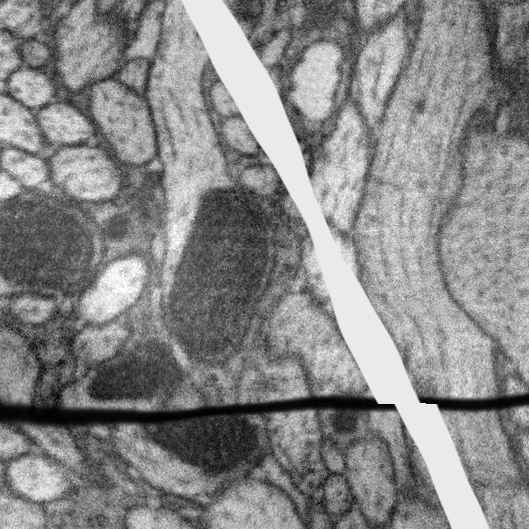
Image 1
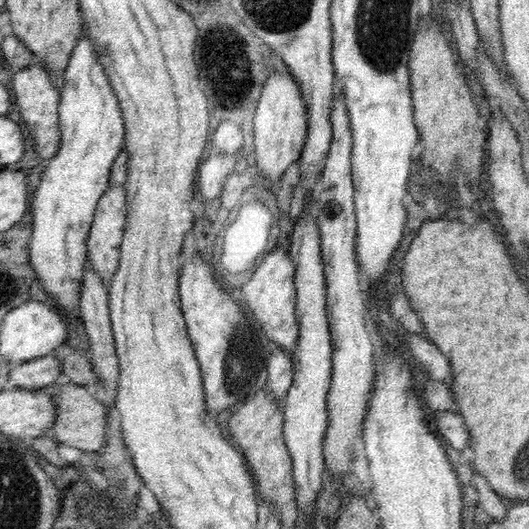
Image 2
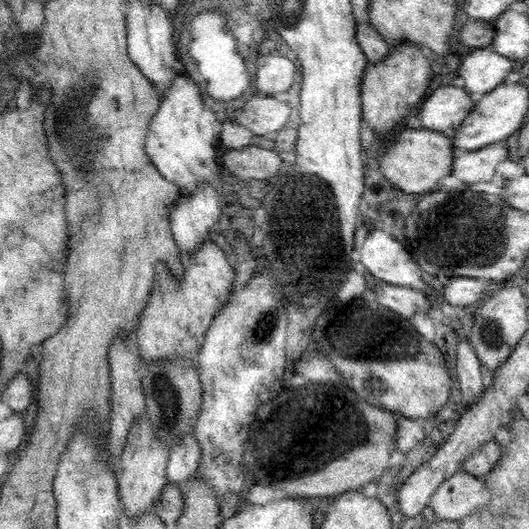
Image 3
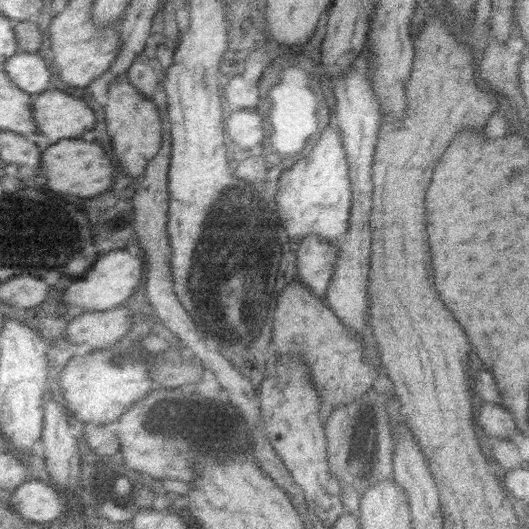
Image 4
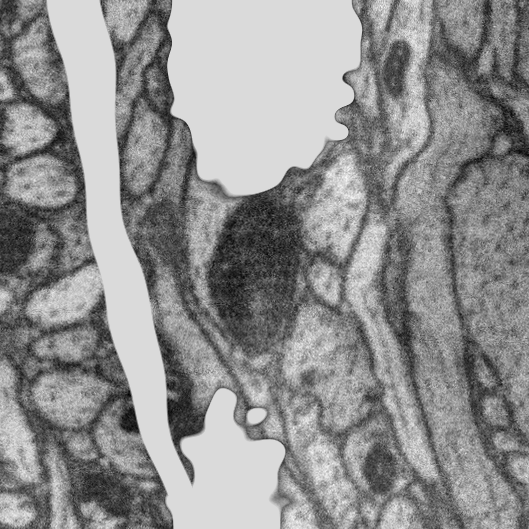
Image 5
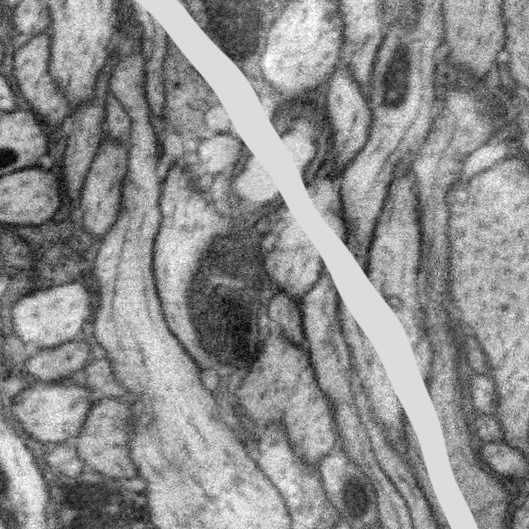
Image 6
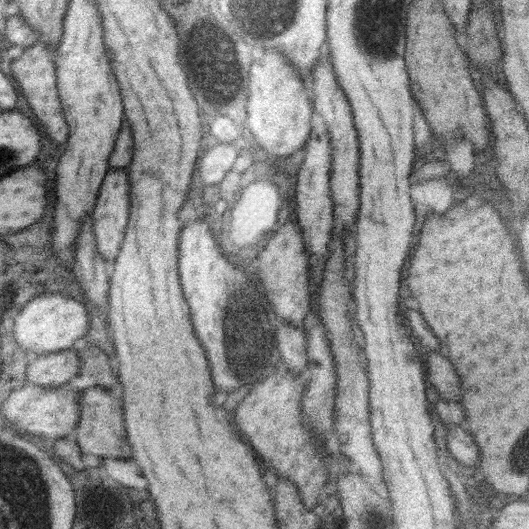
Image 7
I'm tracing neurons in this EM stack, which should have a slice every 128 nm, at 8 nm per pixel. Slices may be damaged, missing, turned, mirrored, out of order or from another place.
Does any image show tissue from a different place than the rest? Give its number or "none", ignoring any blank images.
none

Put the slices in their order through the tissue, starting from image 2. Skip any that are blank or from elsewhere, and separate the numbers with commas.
2, 7, 6, 5, 4, 1, 3

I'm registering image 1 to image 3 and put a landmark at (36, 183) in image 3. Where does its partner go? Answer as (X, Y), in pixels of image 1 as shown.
(495, 197)

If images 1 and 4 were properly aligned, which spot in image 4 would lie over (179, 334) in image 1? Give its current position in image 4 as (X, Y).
(196, 310)

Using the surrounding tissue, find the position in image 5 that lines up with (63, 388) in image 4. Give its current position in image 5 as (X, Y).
(46, 392)

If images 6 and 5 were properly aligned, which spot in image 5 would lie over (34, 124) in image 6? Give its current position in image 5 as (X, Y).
(30, 119)

